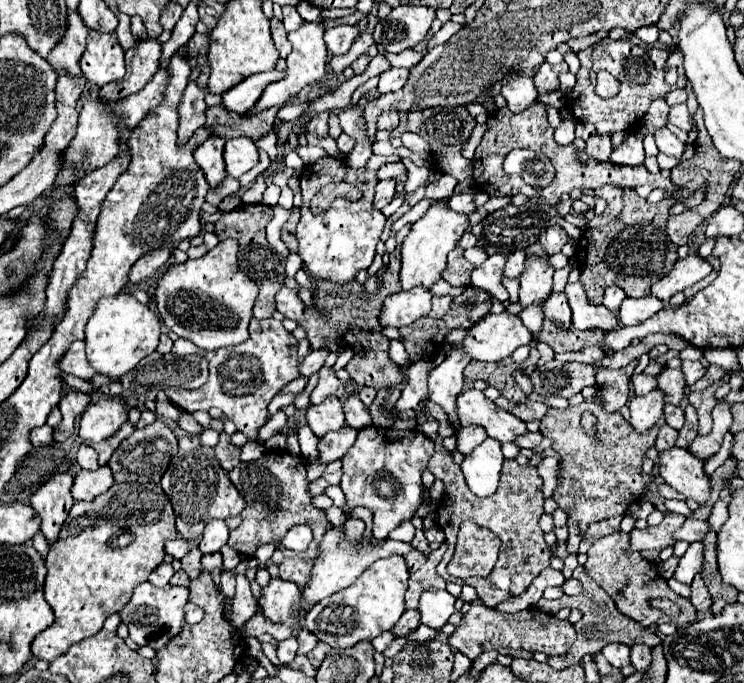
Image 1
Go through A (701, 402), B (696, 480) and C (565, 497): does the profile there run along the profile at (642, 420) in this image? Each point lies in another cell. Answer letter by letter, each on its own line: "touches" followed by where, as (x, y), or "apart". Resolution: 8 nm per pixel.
A: apart
B: apart
C: touches (645, 431)

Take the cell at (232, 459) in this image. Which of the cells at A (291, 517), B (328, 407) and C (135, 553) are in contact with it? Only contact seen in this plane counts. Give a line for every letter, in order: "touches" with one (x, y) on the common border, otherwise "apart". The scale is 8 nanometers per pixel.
A: touches (234, 467)
B: apart
C: apart

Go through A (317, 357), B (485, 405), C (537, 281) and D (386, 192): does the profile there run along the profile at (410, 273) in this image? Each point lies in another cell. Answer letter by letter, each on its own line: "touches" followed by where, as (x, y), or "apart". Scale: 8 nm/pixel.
A: apart
B: apart
C: apart
D: apart

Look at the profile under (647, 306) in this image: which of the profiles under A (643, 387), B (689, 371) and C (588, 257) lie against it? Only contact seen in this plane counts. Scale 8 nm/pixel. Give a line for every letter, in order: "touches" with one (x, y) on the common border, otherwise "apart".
A: apart
B: apart
C: touches (637, 297)

